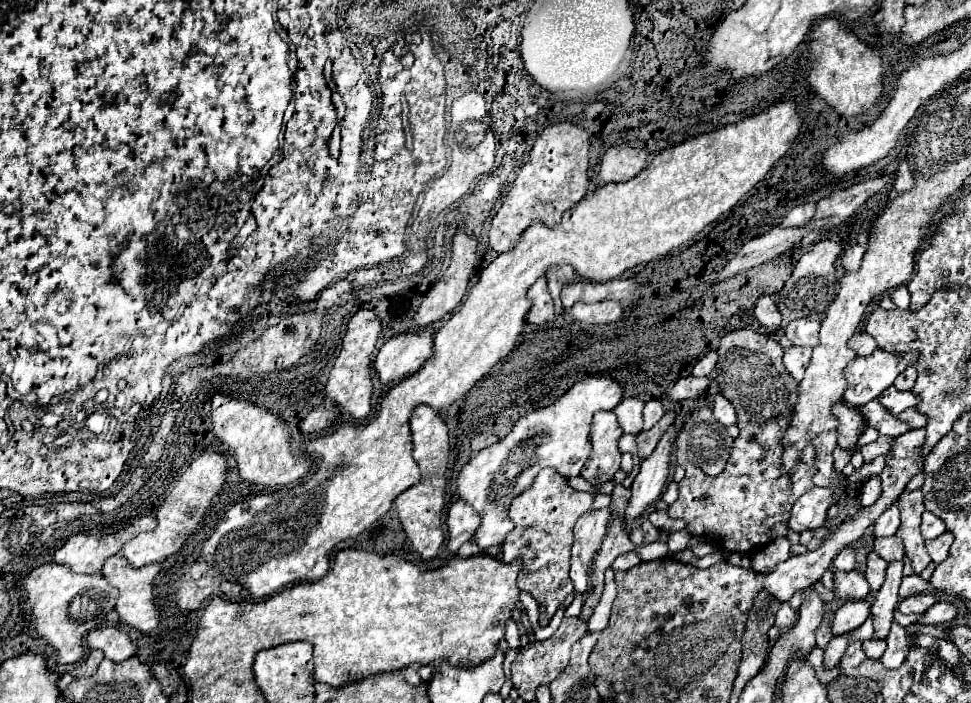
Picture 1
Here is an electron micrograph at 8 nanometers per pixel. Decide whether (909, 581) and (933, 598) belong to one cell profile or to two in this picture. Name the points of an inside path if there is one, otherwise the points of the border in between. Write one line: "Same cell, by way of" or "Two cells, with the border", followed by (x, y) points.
Two cells, with the border (899, 600), (904, 600), (904, 598), (909, 598), (910, 596), (923, 594), (932, 590)

